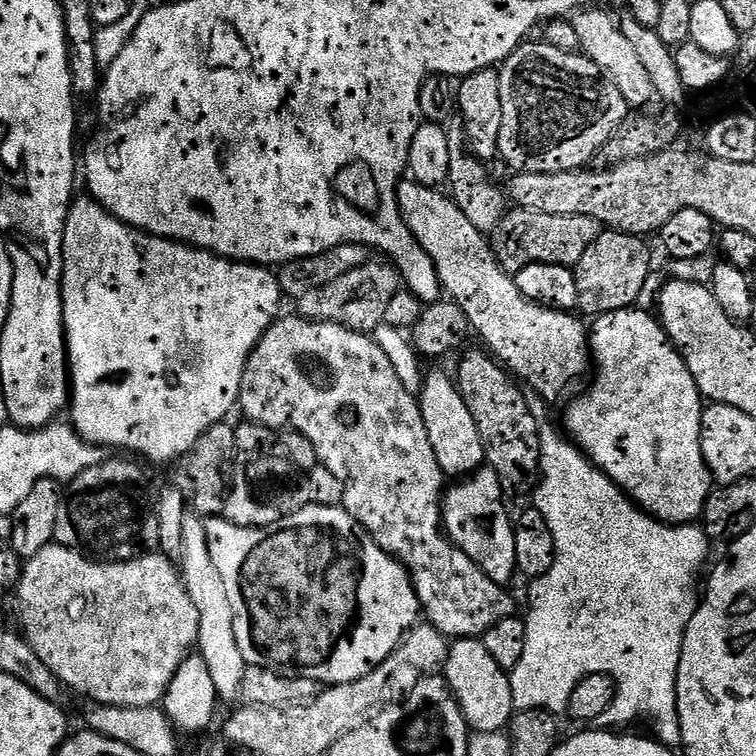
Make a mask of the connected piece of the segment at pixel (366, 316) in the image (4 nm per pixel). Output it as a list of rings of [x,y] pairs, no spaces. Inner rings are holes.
[[[369,262],[358,266],[358,270],[350,270],[350,274],[342,274],[342,278],[334,278],[334,282],[326,286],[318,286],[318,290],[310,290],[310,294],[302,294],[298,298],[299,315],[305,320],[330,322],[355,332],[372,334],[379,324],[384,323],[386,305],[398,291],[398,273],[391,263],[375,264]]]

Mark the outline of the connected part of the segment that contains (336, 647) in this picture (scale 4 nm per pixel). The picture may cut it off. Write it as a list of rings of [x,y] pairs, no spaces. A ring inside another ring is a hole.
[[[309,503],[308,507],[293,512],[286,518],[282,518],[278,522],[274,522],[268,528],[239,528],[234,526],[228,520],[223,518],[212,518],[206,523],[206,538],[208,539],[208,550],[210,552],[210,558],[214,562],[214,570],[218,570],[218,578],[222,578],[222,586],[226,590],[226,598],[230,601],[235,601],[236,596],[241,596],[244,601],[241,604],[237,603],[232,609],[232,614],[236,621],[234,622],[234,634],[238,638],[238,650],[242,650],[244,655],[245,665],[248,666],[262,666],[263,668],[269,668],[275,672],[281,673],[285,676],[304,676],[306,679],[316,680],[321,686],[331,686],[333,684],[345,684],[346,682],[354,682],[358,678],[362,678],[366,674],[370,674],[372,669],[377,668],[378,665],[384,663],[393,652],[396,651],[400,646],[401,640],[404,639],[405,635],[412,631],[414,625],[421,619],[422,609],[420,607],[420,599],[416,596],[416,592],[412,589],[412,580],[409,576],[407,569],[399,560],[394,556],[389,556],[387,552],[382,551],[371,536],[368,535],[367,530],[363,528],[359,522],[357,522],[344,507],[332,507],[330,505],[318,505],[316,503]]]

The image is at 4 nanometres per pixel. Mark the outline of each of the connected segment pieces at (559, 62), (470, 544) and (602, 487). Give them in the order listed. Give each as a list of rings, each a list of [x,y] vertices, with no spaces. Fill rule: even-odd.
[[[525,42],[520,47],[508,55],[507,60],[499,65],[500,73],[500,97],[502,98],[502,130],[498,134],[498,156],[502,161],[505,160],[516,174],[525,172],[574,172],[583,169],[591,160],[597,159],[601,146],[614,135],[625,120],[629,119],[630,109],[627,102],[622,98],[622,94],[607,79],[602,78],[600,67],[589,58],[581,54],[579,51],[567,52],[566,50],[558,50],[555,46],[550,46],[543,42]]]
[[[487,466],[471,476],[461,479],[447,489],[442,497],[442,527],[449,540],[462,549],[470,559],[488,575],[495,584],[511,585],[512,575],[517,575],[514,538],[516,529],[513,517],[508,517],[504,505],[506,493],[498,474]]]
[[[541,423],[540,433],[540,462],[541,467],[538,483],[535,485],[535,503],[538,505],[542,518],[546,518],[546,526],[550,526],[550,534],[554,534],[554,546],[556,547],[556,561],[554,566],[544,576],[535,577],[528,588],[528,616],[530,632],[526,638],[526,650],[522,650],[522,658],[518,666],[510,670],[512,682],[512,706],[513,709],[525,712],[531,708],[543,708],[544,711],[553,714],[564,714],[568,710],[568,700],[574,694],[578,682],[582,682],[587,676],[602,674],[611,676],[616,684],[616,697],[612,699],[610,720],[616,724],[632,724],[635,720],[645,720],[652,727],[651,735],[665,748],[679,749],[682,745],[682,730],[678,722],[678,702],[676,701],[676,683],[678,682],[678,662],[682,654],[682,642],[688,629],[690,618],[696,613],[698,607],[698,588],[696,592],[696,575],[708,556],[710,541],[703,527],[699,523],[690,524],[664,524],[649,516],[643,508],[637,506],[632,497],[615,484],[605,472],[593,468],[591,460],[566,438],[565,433],[559,427],[551,428],[550,425]],[[548,464],[576,464],[572,473],[560,468],[557,472],[551,472]]]

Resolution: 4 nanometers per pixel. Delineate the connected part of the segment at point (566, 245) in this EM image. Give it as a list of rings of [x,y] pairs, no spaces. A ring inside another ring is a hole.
[[[508,210],[500,225],[491,233],[492,253],[500,267],[509,274],[522,271],[531,264],[557,264],[572,268],[598,239],[602,226],[594,218],[582,214],[538,214],[527,210]]]

